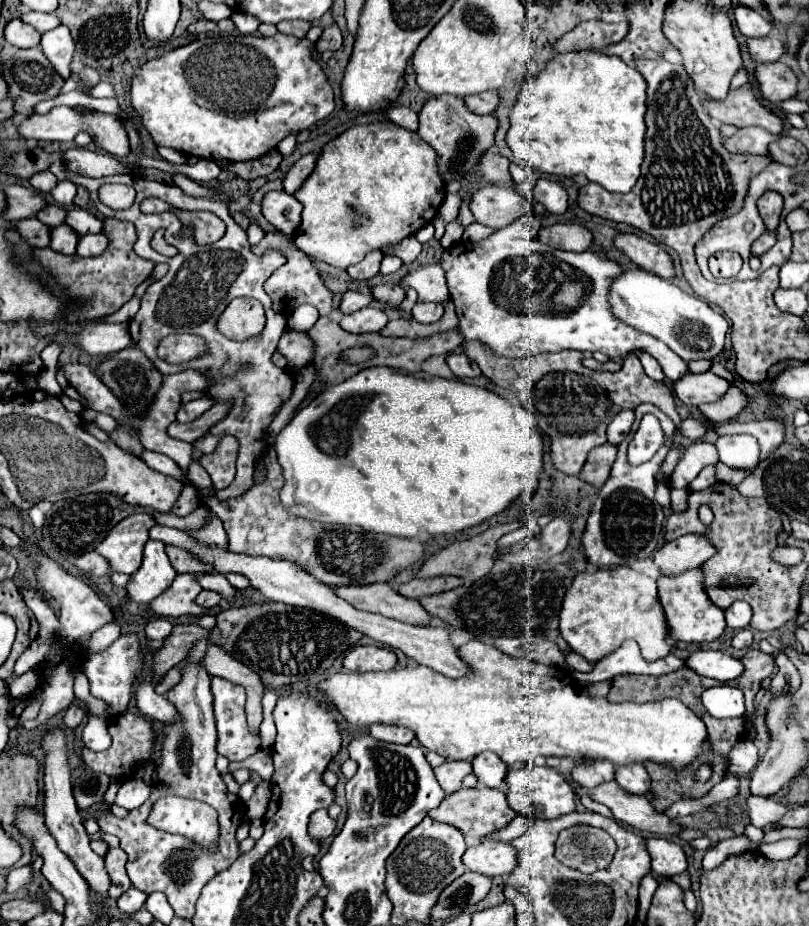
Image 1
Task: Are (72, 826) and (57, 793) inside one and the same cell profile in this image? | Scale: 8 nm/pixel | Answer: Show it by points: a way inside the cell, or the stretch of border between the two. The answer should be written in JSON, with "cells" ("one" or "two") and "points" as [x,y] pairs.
{"cells":"one","points":[[68,810]]}

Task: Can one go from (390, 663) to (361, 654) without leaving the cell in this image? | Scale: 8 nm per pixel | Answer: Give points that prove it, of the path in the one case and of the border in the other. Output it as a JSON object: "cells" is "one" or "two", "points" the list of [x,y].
{"cells":"one","points":[[375,656]]}

